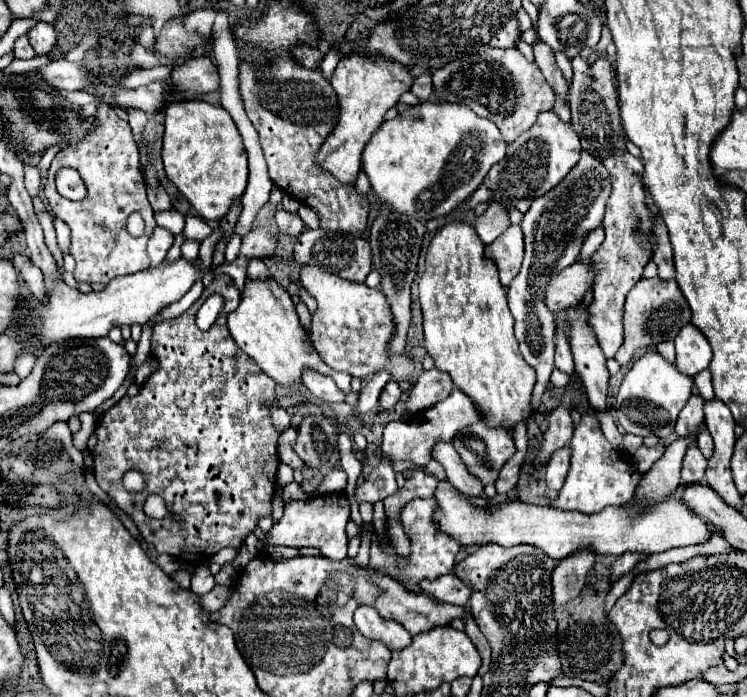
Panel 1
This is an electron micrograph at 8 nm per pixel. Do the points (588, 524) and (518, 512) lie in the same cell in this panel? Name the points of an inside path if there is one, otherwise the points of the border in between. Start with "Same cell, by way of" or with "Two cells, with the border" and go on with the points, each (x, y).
Same cell, by way of (568, 531)

